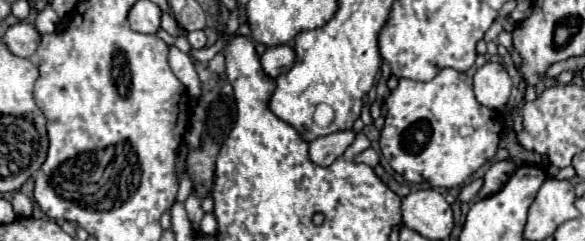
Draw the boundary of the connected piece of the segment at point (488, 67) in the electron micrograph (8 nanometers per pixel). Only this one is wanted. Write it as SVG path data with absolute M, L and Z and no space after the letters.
M488 62L476 70L474 94L482 106L502 112L510 98L510 90L512 90L512 78L500 64Z

